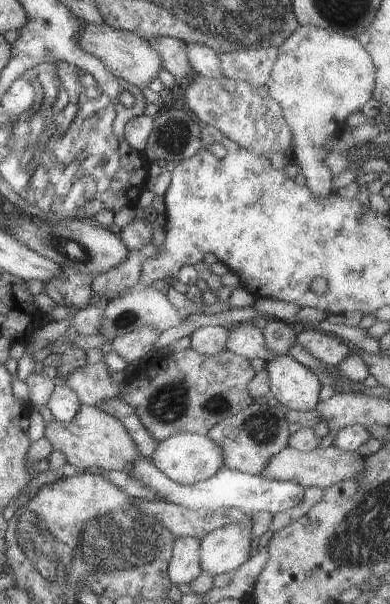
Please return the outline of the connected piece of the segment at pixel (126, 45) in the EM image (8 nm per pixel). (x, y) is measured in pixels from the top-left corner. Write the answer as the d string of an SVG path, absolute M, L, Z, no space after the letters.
M84 24L77 31L75 40L85 52L99 59L114 77L127 81L130 85L137 85L140 89L146 87L156 77L158 70L162 69L161 57L151 45L129 31L106 24Z

